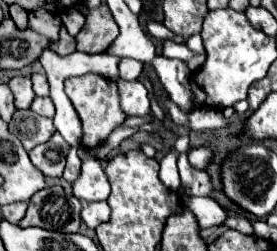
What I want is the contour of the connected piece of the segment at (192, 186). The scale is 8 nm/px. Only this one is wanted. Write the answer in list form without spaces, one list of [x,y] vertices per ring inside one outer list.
[[[181,153],[177,159],[181,185],[187,189],[189,195],[201,195],[211,197],[213,195],[213,183],[207,171],[197,171],[189,165],[187,153]]]

